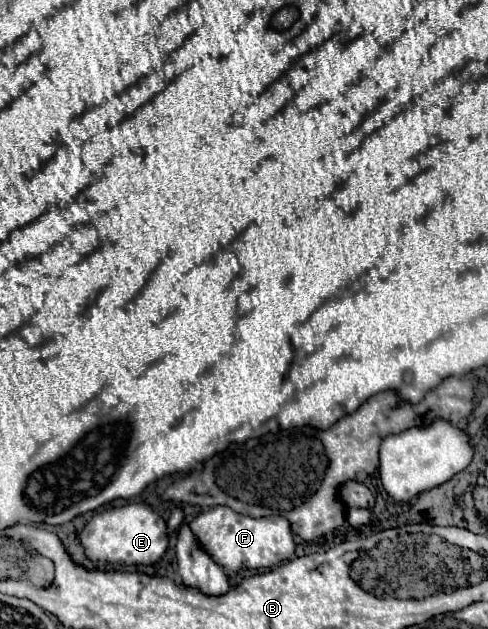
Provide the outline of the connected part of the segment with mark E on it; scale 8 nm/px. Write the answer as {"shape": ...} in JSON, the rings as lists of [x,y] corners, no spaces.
{"shape":[[[132,502],[126,506],[98,512],[82,530],[80,542],[86,548],[88,558],[114,562],[114,564],[152,564],[162,558],[168,548],[166,520],[146,502]]]}

